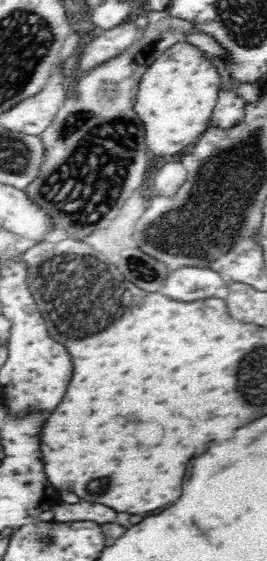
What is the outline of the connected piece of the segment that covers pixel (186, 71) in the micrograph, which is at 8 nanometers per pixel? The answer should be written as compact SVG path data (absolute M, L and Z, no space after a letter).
M189 40L173 44L144 73L135 109L146 124L146 142L152 155L186 153L202 133L214 126L213 114L221 92L218 66L197 43Z

